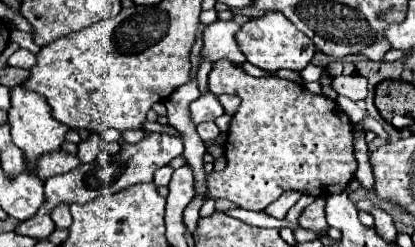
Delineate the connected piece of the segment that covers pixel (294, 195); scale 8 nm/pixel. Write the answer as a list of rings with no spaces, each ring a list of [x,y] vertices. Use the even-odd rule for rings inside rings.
[[[284,192],[278,200],[274,200],[264,212],[268,214],[268,216],[272,216],[272,218],[286,218],[286,214],[288,214],[288,210],[294,206],[298,202],[298,192]]]

